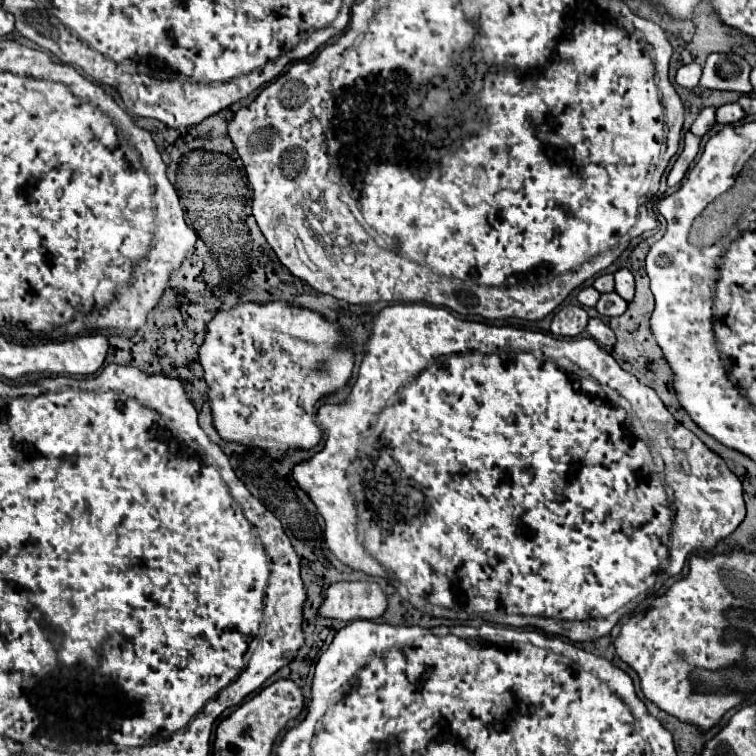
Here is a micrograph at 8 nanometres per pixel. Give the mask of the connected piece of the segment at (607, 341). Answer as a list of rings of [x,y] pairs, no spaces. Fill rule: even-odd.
[[[591,318],[587,324],[587,332],[591,334],[591,338],[595,342],[599,342],[601,346],[613,346],[615,344],[615,334],[613,330],[599,318]]]

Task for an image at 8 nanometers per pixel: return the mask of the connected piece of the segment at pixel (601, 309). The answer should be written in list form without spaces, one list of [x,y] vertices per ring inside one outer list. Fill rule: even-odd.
[[[611,292],[611,294],[601,294],[595,308],[601,316],[615,318],[615,316],[621,316],[627,310],[627,302],[621,300],[621,296],[617,296],[615,292]]]

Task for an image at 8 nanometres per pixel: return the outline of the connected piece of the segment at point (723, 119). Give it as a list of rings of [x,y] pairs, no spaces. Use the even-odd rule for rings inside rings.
[[[723,104],[717,108],[717,122],[719,124],[735,124],[745,116],[743,108],[739,104]]]

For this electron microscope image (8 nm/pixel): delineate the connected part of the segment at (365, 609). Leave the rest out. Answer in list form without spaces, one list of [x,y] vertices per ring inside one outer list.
[[[369,580],[335,582],[327,590],[327,598],[319,610],[321,616],[337,620],[375,620],[387,610],[387,592]]]

